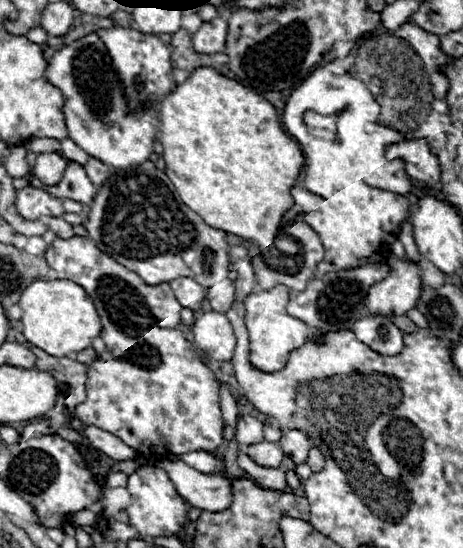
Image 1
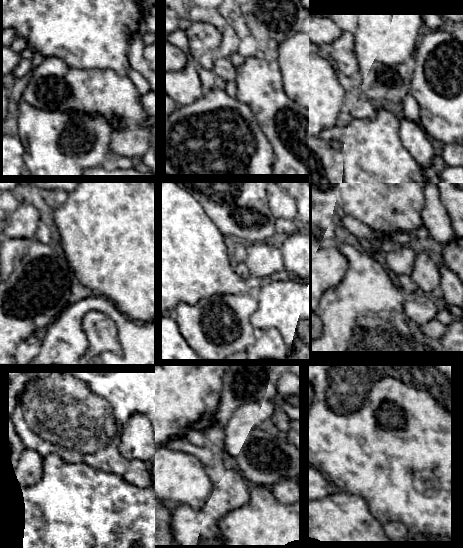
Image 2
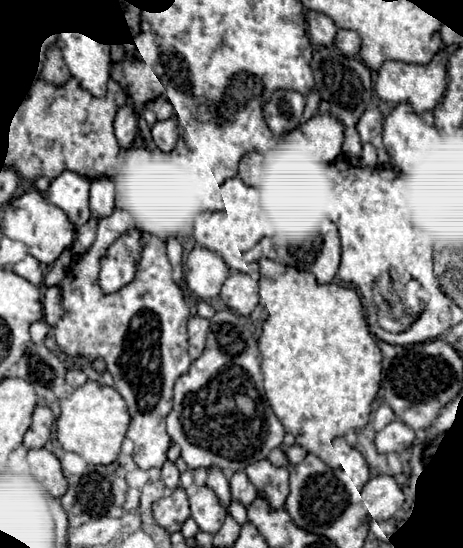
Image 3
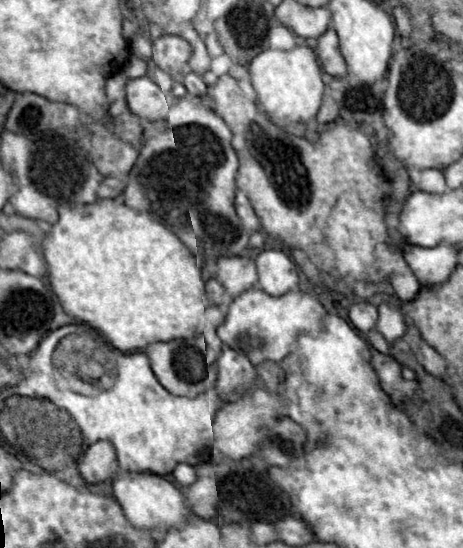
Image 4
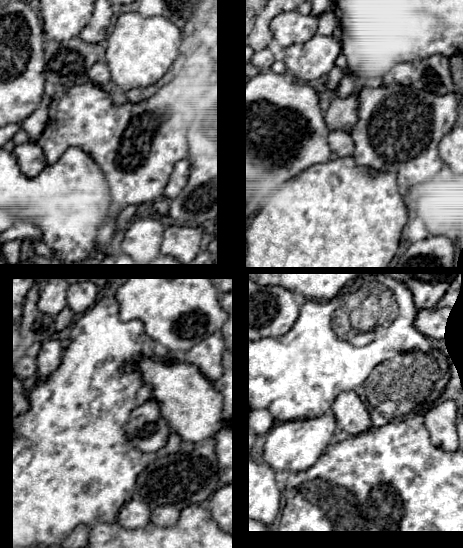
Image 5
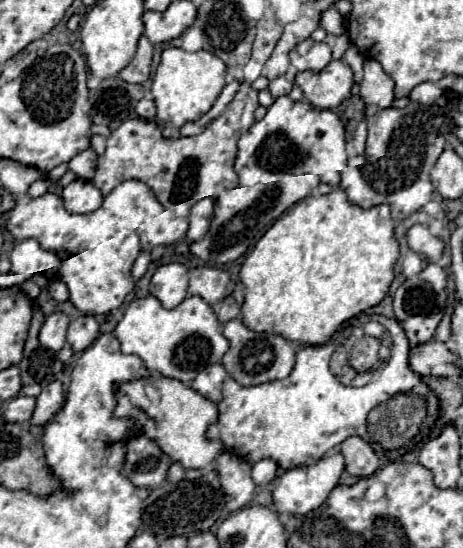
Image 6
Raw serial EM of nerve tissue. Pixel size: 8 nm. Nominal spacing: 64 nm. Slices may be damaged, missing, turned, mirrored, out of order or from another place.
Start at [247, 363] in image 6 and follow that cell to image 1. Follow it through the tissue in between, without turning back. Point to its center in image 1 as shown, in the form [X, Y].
[287, 252]

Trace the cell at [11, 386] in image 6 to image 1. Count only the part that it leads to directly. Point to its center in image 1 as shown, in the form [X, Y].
[276, 479]

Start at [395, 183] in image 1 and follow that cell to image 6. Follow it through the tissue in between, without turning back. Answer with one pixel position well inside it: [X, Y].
[360, 461]

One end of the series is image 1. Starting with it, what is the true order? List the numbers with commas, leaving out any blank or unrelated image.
1, 2, 3, 4, 5, 6

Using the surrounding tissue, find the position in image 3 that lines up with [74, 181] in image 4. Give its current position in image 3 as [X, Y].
[314, 480]

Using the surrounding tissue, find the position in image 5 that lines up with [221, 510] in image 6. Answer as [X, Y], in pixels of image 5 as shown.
[210, 481]

